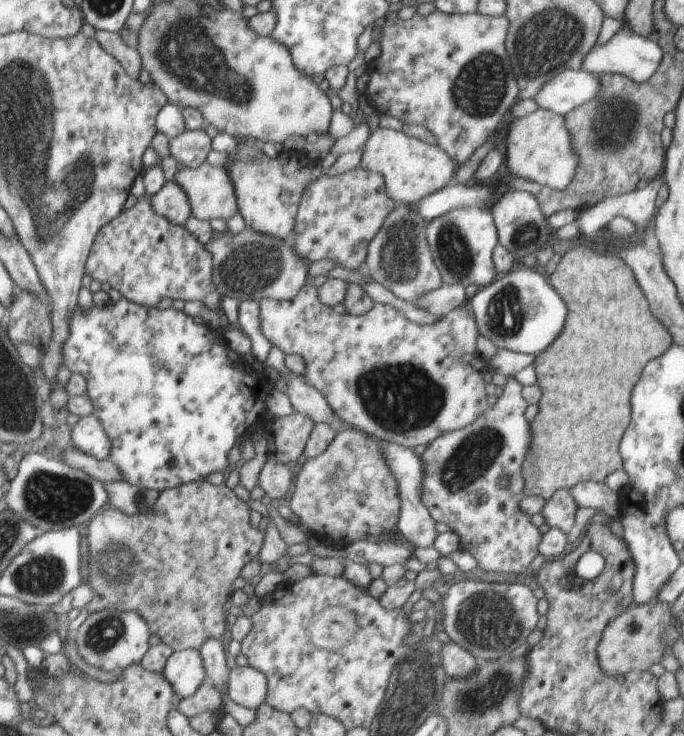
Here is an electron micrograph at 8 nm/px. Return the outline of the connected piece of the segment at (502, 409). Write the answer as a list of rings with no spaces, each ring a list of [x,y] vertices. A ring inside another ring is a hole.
[[[514,375],[508,376],[502,389],[503,393],[497,402],[488,407],[480,418],[464,428],[438,436],[438,440],[426,447],[421,455],[424,464],[422,504],[436,523],[446,524],[449,530],[458,534],[459,549],[470,552],[478,561],[478,566],[488,572],[526,574],[532,560],[538,556],[538,544],[542,538],[542,532],[530,523],[532,520],[518,510],[520,500],[524,497],[522,462],[532,444],[532,430],[524,416],[529,404],[524,400],[523,386]],[[504,474],[510,478],[508,488],[498,486],[498,478]]]

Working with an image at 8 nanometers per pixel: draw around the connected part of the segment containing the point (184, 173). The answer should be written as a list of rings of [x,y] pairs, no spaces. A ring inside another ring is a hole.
[[[208,162],[194,167],[185,167],[174,176],[174,182],[184,190],[190,203],[191,216],[200,220],[228,220],[238,214],[234,186],[228,174],[228,166],[211,166]]]

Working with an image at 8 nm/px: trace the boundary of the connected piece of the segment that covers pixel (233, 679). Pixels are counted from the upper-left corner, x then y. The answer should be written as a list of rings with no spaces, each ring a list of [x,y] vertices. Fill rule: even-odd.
[[[237,665],[230,671],[227,692],[236,704],[256,710],[265,702],[267,686],[267,678],[263,672],[250,665]]]

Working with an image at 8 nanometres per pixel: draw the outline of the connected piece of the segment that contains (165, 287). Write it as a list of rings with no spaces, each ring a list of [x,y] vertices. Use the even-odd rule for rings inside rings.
[[[148,197],[137,200],[130,209],[100,228],[96,235],[85,272],[92,280],[110,284],[111,288],[136,304],[156,306],[164,298],[198,300],[208,310],[219,310],[222,296],[212,282],[213,256],[185,226],[172,224],[158,216]]]

